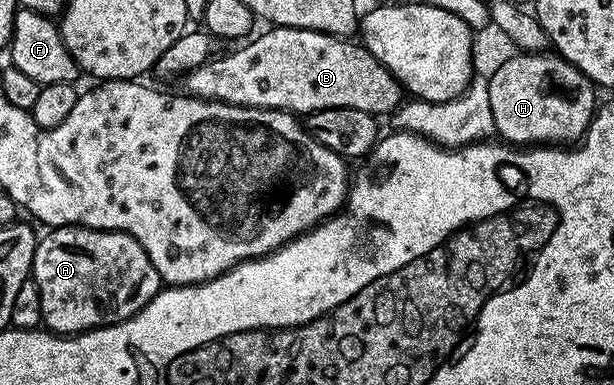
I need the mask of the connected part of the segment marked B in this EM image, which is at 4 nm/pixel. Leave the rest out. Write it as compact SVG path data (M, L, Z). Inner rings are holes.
M285 24L266 29L269 29L266 33L258 32L237 47L242 49L226 57L214 56L198 69L185 74L184 92L191 97L202 97L205 101L283 109L294 115L343 107L374 115L388 115L401 104L401 85L393 78L391 71L379 63L379 59L365 50L364 45L352 45L352 40L334 37L332 33L296 29Z

